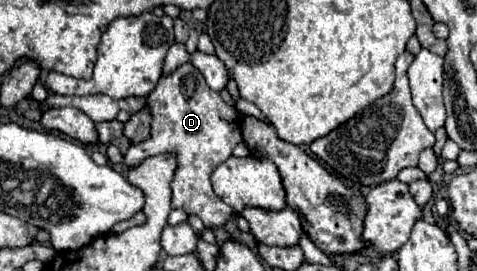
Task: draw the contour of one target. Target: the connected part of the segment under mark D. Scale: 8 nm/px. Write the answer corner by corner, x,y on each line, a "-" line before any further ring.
188,62
176,68
172,74
162,74
154,92
146,98
152,114
152,130
146,140
132,144
124,154
126,166
134,166
148,156
162,152
174,152
178,168
172,180
172,208
184,208
188,214
196,214
206,228
224,226
234,210
222,202
210,184
210,174
218,164
232,156
236,144
242,142
238,128
238,110
226,104
218,92
206,86
202,74

